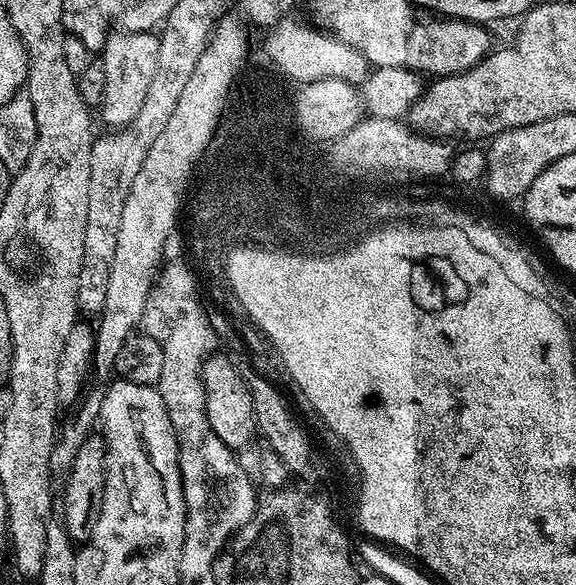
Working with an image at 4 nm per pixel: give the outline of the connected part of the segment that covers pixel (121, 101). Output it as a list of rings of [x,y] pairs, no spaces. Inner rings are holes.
[[[121,29],[110,30],[105,38],[105,46],[99,52],[99,62],[107,77],[107,89],[99,114],[103,122],[110,123],[110,128],[127,126],[147,98],[147,85],[151,85],[151,77],[155,77],[157,52],[153,48],[154,43],[154,36],[149,36],[149,33],[126,33]]]

